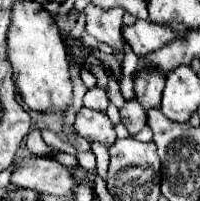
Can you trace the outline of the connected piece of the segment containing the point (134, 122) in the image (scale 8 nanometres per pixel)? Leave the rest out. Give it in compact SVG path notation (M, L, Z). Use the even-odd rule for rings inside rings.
M127 101L125 107L121 109L121 117L129 135L137 135L147 125L147 115L139 101Z

